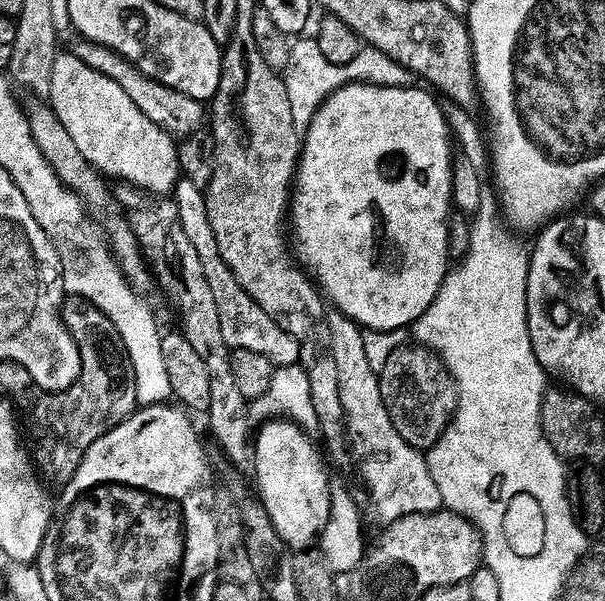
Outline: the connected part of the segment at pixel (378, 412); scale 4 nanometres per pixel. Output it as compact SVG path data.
M336 307L328 308L331 347L338 366L339 395L343 402L350 452L384 524L411 514L440 512L442 495L431 475L428 458L404 441L383 403L380 379L365 352L364 330Z

